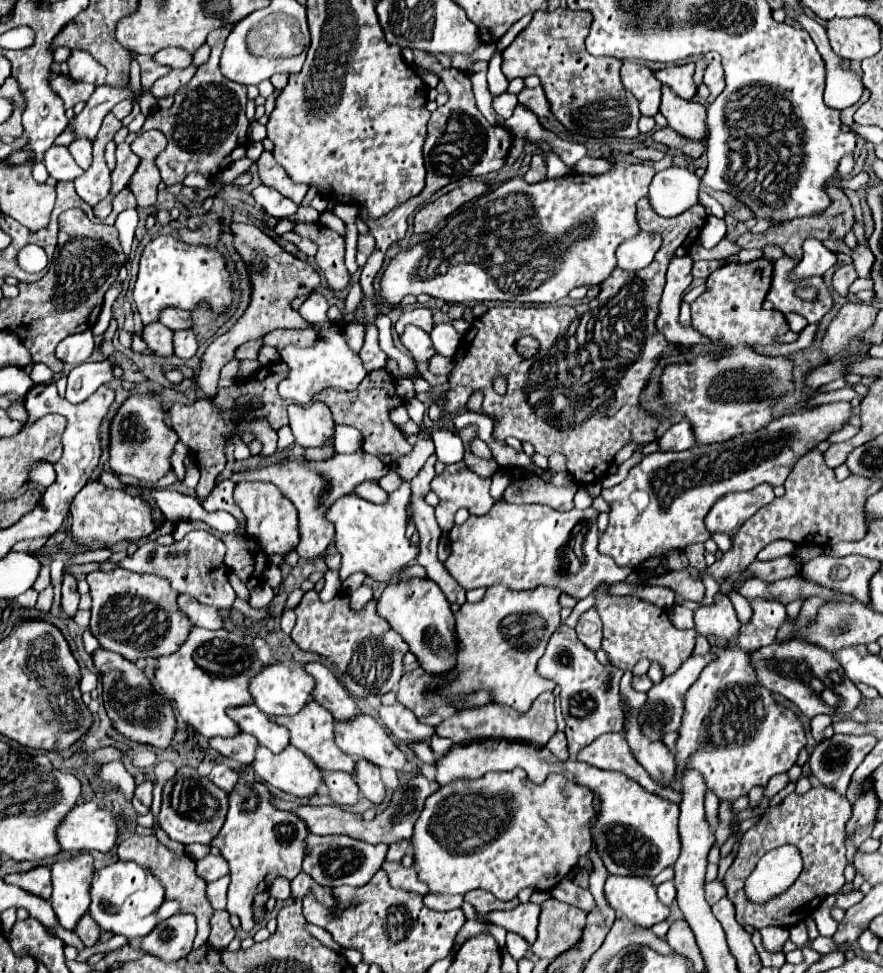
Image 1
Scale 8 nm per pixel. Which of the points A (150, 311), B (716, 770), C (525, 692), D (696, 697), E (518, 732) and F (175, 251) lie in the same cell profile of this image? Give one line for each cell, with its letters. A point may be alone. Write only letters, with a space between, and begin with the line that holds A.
A F
B D
C
E

